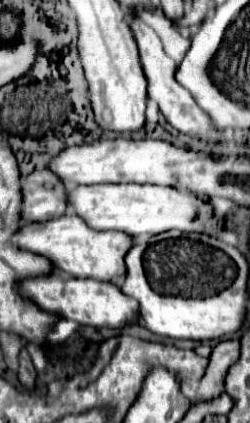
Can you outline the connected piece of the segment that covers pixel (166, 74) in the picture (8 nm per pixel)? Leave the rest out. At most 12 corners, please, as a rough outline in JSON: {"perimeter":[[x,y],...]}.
{"perimeter":[[139,16],[131,30],[153,98],[167,122],[203,140],[223,140],[175,80],[175,62]]}

